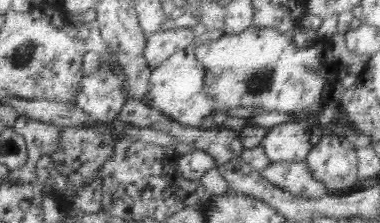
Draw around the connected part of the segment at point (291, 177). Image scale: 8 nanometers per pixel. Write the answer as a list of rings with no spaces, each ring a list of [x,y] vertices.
[[[305,160],[302,162],[270,163],[267,169],[258,173],[271,185],[295,195],[303,195],[308,199],[317,199],[328,195],[323,182],[318,182],[311,175]]]

